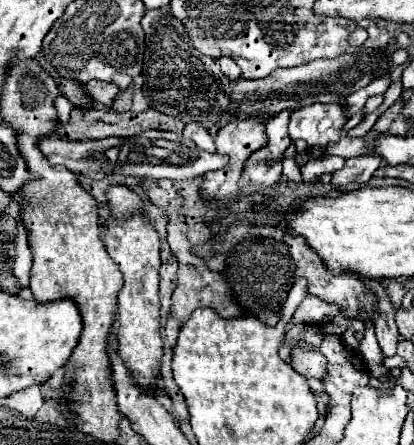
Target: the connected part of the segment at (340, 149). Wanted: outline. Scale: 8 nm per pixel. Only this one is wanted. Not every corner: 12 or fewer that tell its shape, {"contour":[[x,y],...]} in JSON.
{"contour":[[344,136],[324,156],[354,158],[366,152],[362,138]]}

